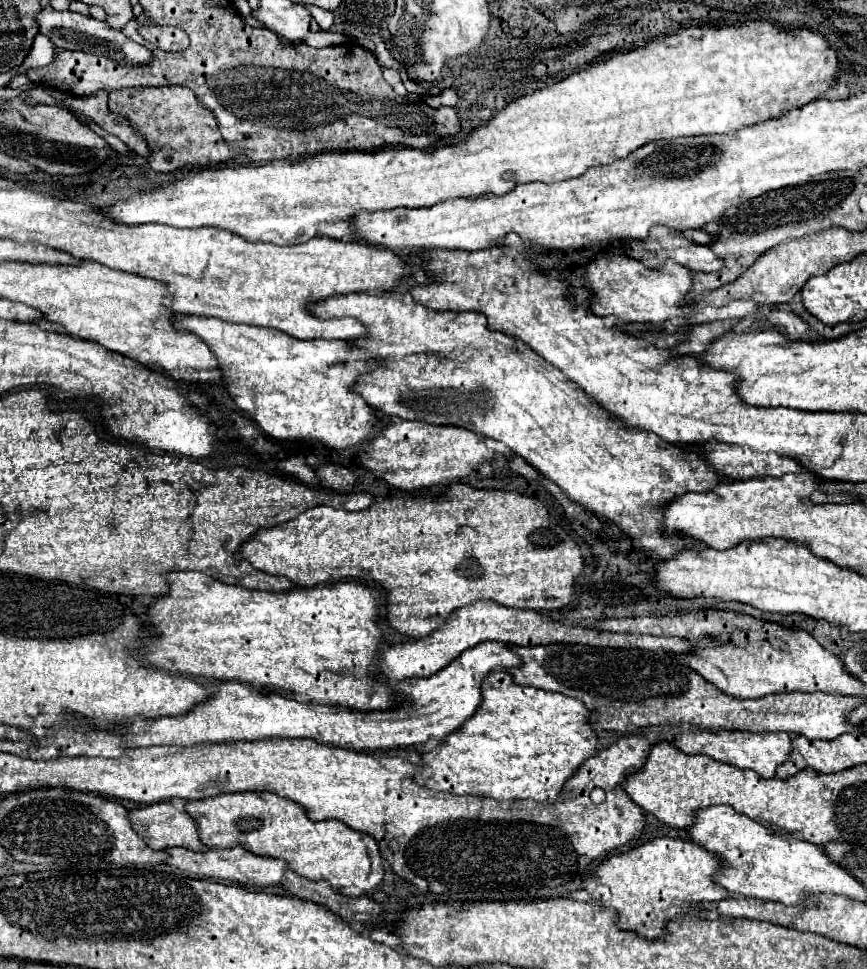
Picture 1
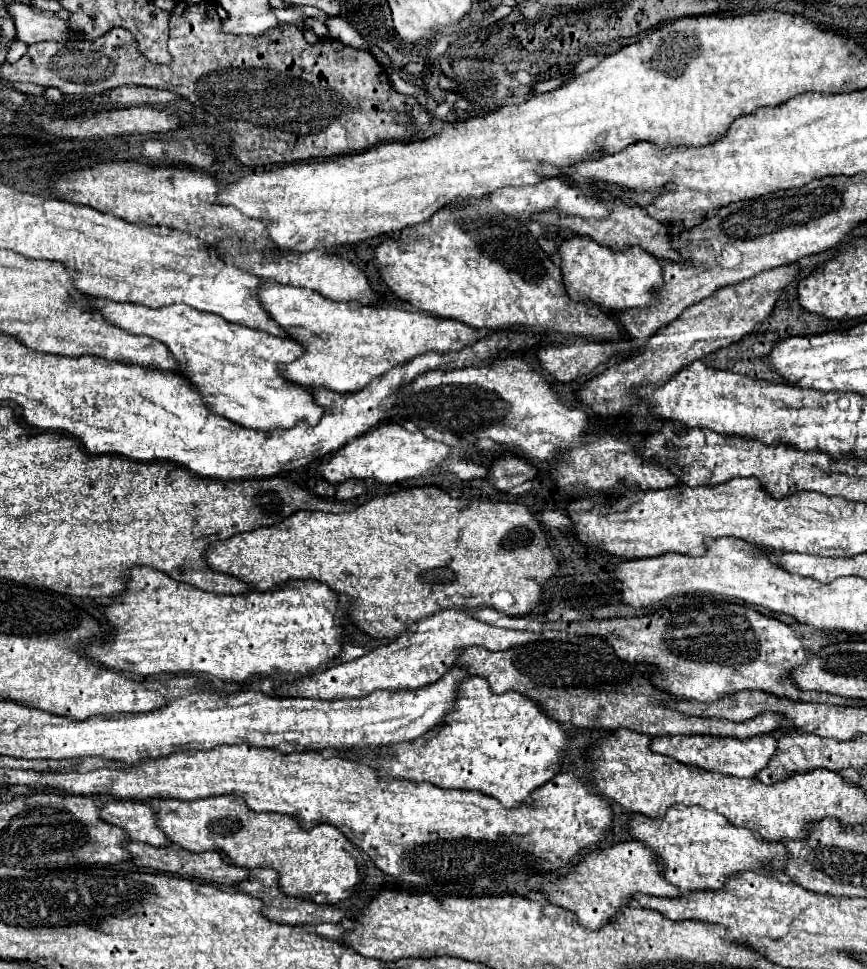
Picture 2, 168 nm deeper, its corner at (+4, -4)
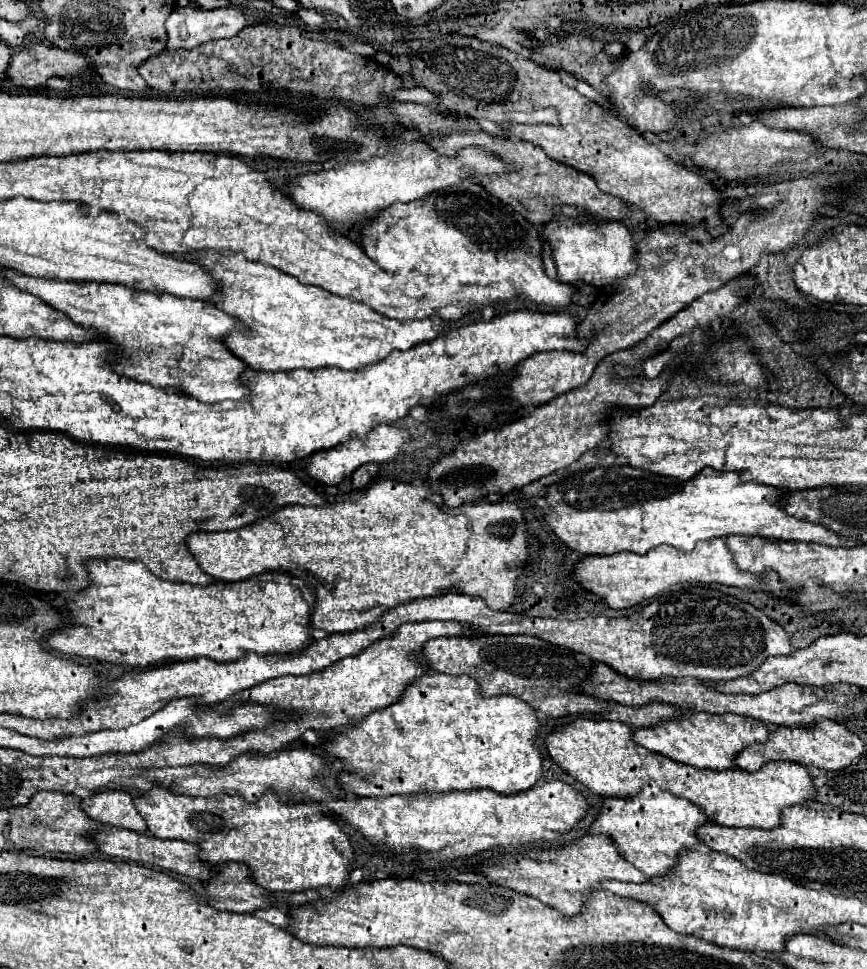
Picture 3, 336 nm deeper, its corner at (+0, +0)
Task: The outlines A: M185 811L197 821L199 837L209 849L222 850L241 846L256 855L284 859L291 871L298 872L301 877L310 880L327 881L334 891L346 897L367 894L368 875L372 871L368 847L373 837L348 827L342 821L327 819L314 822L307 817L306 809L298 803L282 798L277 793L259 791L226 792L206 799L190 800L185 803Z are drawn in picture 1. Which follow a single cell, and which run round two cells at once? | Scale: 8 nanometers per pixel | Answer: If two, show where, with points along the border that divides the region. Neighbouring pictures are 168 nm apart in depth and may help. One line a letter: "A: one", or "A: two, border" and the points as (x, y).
A: one

